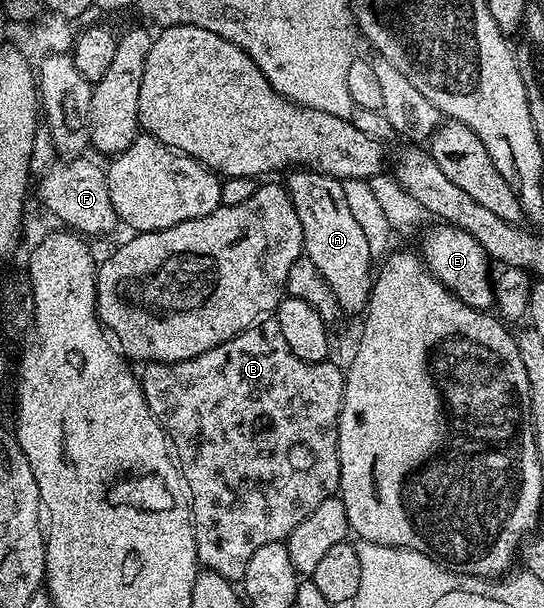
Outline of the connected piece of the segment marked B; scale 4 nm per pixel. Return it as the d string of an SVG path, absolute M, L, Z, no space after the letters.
M264 319L250 325L233 339L197 355L193 359L174 361L168 365L147 363L141 369L143 394L149 403L149 411L159 422L166 433L174 460L183 478L186 492L189 494L191 506L191 526L195 528L195 550L199 556L199 565L204 570L214 571L232 583L242 582L249 566L249 559L259 547L267 543L286 542L287 537L309 515L309 511L317 511L325 499L336 496L339 491L339 412L343 406L343 383L345 373L333 363L334 360L302 361L289 351L289 343L285 343L285 335L281 335L281 327L273 319Z

